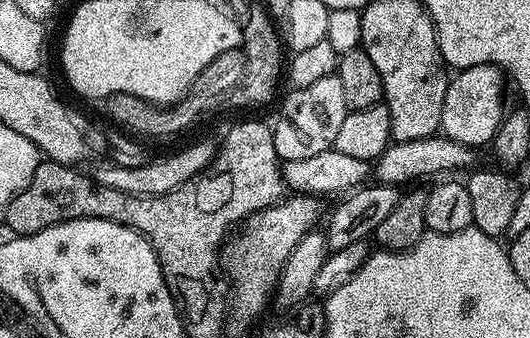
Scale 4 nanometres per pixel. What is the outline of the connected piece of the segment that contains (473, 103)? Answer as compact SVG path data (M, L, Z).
M493 63L472 65L468 69L458 71L447 82L444 93L444 113L442 114L441 134L452 141L460 141L460 145L468 145L475 149L493 144L494 135L504 118L502 111L502 78L503 72Z

